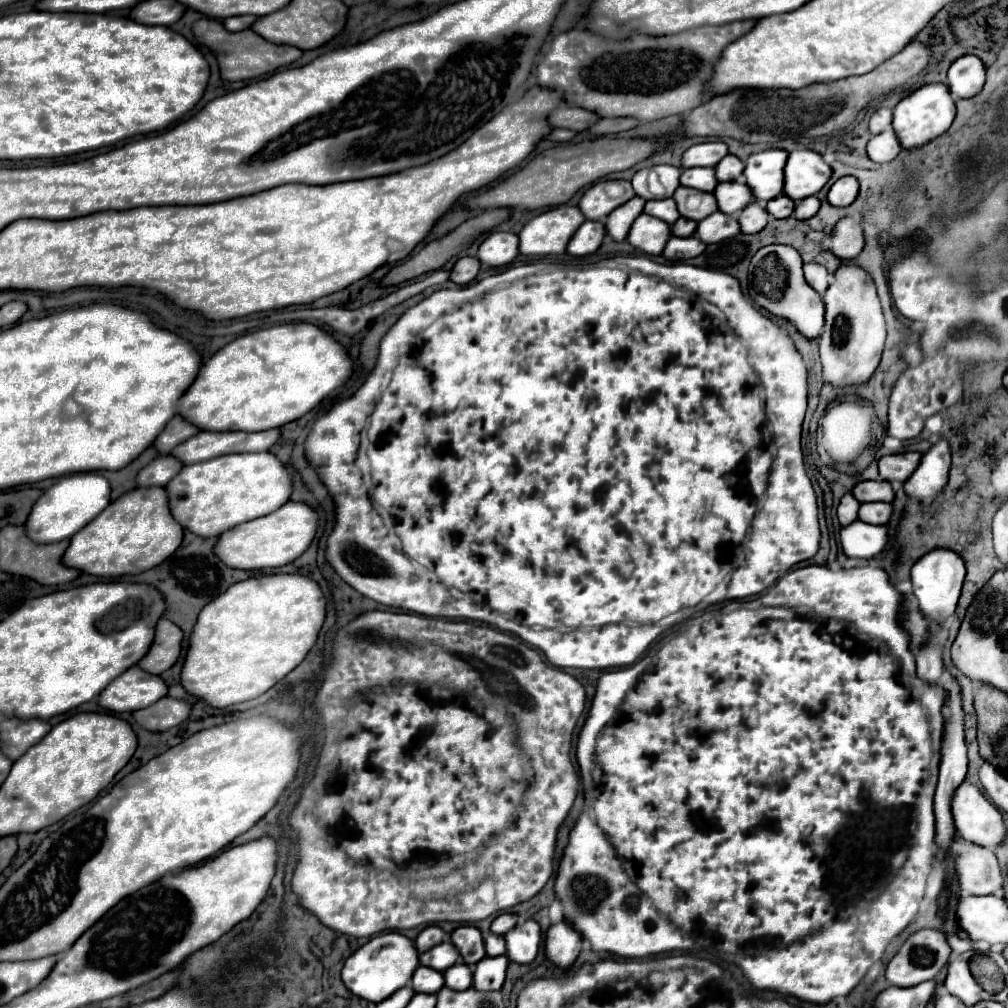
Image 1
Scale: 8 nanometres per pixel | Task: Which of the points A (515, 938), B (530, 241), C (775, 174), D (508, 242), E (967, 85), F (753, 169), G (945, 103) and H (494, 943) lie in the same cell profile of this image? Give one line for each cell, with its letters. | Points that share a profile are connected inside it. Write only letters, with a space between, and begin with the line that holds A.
A
B
C F
D
E
G
H

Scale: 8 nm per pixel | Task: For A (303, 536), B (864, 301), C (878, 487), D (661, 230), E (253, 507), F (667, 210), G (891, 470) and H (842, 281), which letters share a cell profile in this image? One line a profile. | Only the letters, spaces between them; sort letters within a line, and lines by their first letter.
A
B H
C
D
E
F
G

